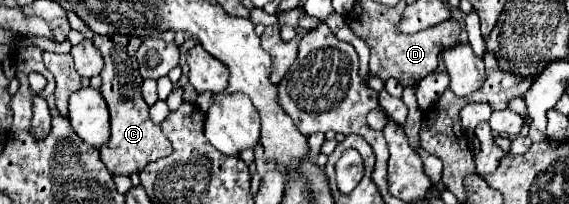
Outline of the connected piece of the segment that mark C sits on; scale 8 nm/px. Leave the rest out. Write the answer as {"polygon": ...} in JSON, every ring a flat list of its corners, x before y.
{"polygon":[[113,34,113,36,95,36,93,44,105,58,105,68,101,70,103,84,99,88,101,96,105,98,111,114,111,140,101,148,101,160,113,174,125,174,141,172,149,162,155,162,159,158,169,156,171,144,167,136,161,132,161,126,153,124,149,120,149,106,141,98,141,74,137,64,137,50,141,46,139,36,125,36,125,34]]}

